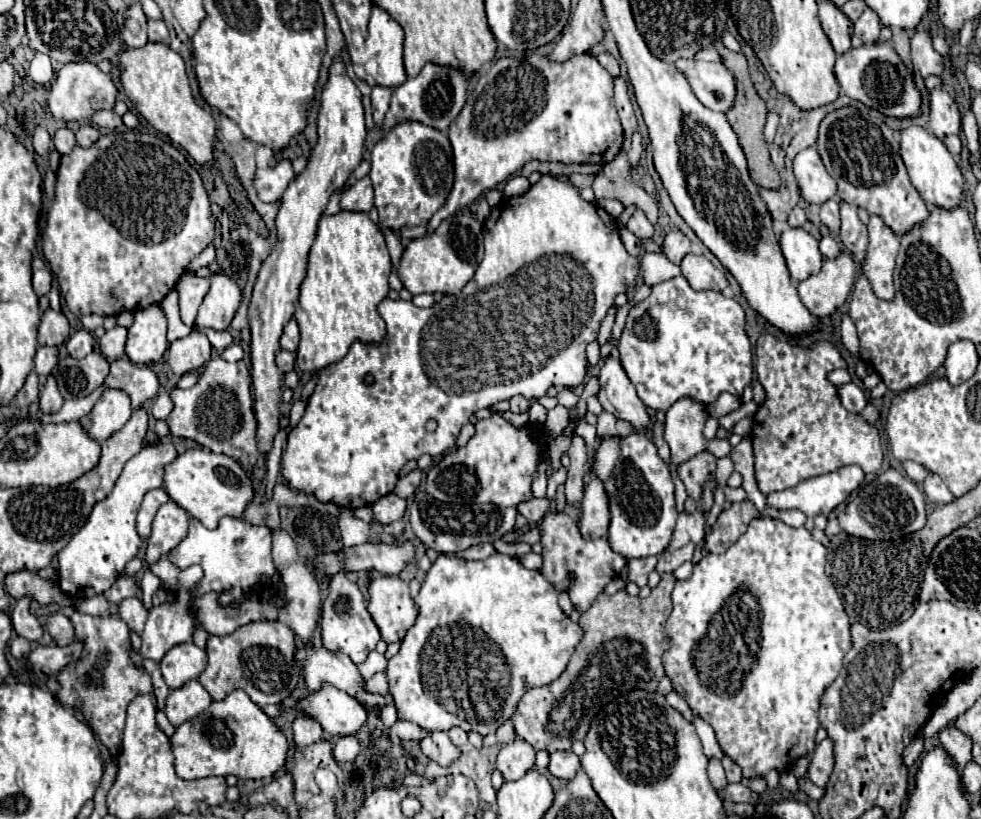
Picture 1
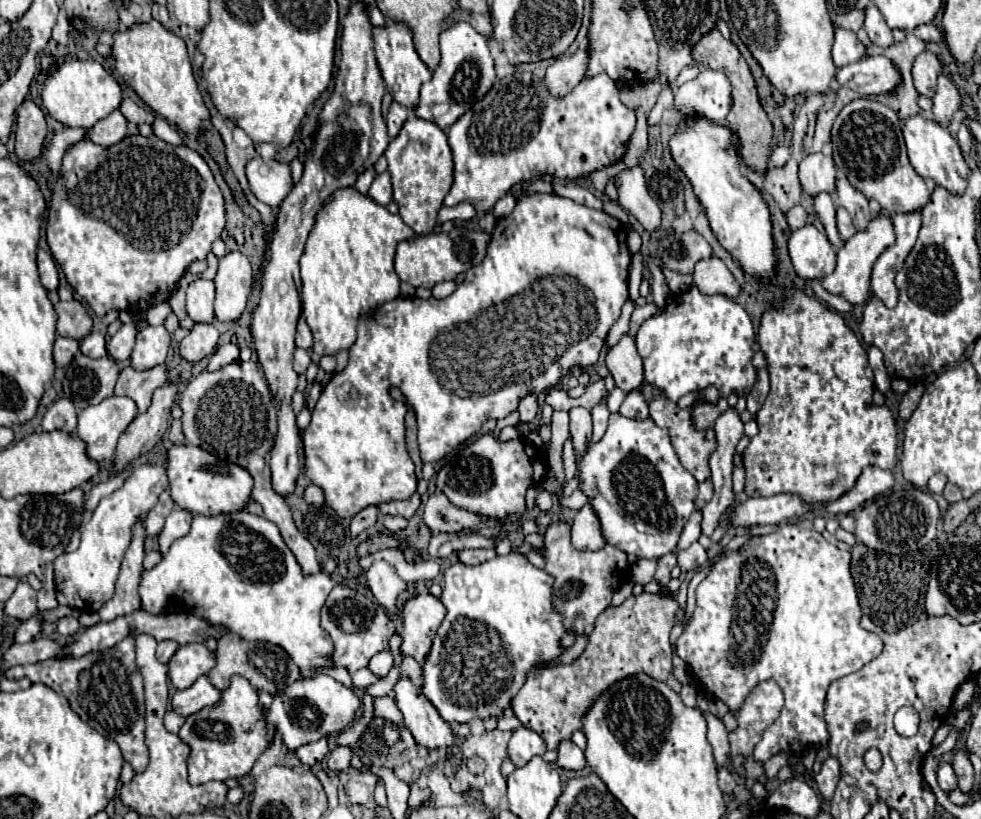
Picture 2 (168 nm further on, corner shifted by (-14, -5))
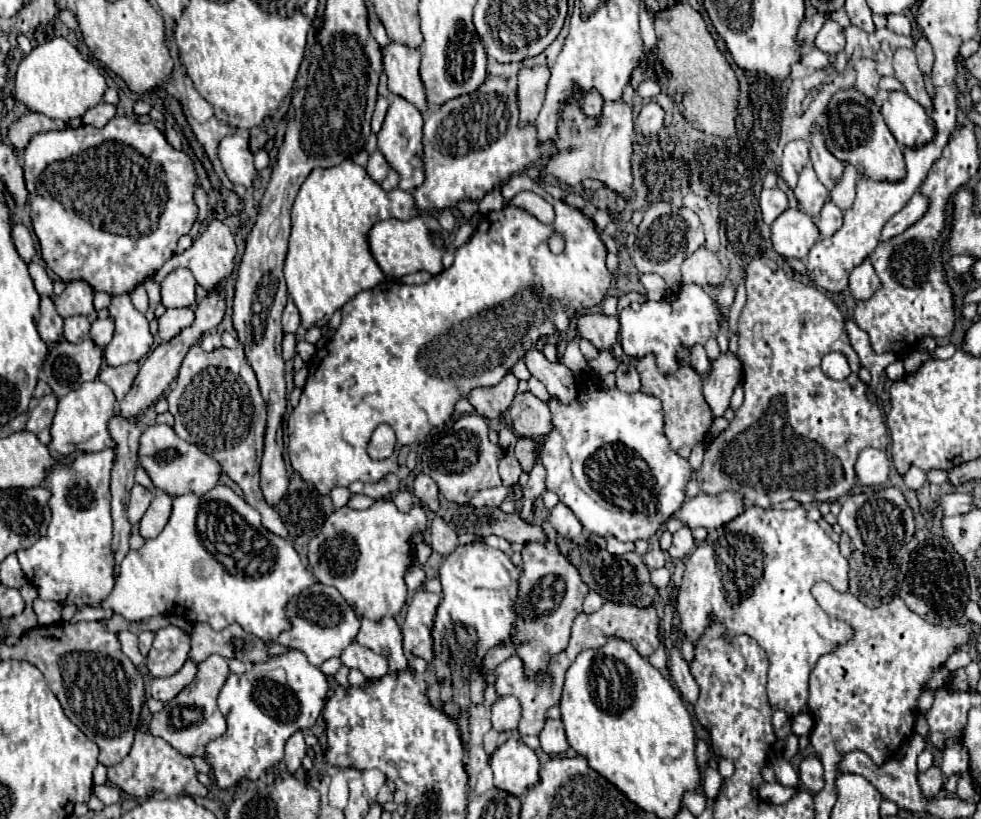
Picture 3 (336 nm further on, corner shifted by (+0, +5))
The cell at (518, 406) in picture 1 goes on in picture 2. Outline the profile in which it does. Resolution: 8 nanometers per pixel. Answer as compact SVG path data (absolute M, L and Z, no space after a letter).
M527 394L521 404L519 404L519 414L521 414L521 422L533 422L539 414L539 402L537 402L537 394Z

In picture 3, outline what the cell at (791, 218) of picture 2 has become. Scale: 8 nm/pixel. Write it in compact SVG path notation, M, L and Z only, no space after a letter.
M775 188L775 190L761 190L761 198L759 198L759 206L761 206L761 214L763 214L763 222L771 224L781 212L787 210L787 196L783 190Z

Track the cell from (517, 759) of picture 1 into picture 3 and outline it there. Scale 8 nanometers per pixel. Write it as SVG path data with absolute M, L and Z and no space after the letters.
M497 696L491 708L493 728L497 732L517 732L521 720L521 704L515 696Z

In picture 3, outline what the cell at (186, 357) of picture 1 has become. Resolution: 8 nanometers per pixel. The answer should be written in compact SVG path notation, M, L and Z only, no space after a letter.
M167 308L165 314L157 320L159 322L159 336L167 342L175 338L183 328L191 326L195 314L191 308Z

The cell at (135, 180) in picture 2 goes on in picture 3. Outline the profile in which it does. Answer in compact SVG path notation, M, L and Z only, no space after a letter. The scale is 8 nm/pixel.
M133 114L115 116L103 128L93 128L93 126L83 124L79 128L65 128L65 130L57 130L57 132L35 134L23 150L21 166L23 166L23 174L25 174L25 186L29 192L31 222L33 222L33 230L39 238L43 260L63 282L85 280L95 292L101 290L101 292L107 292L109 296L131 292L137 284L141 284L147 276L155 274L173 256L177 240L191 230L193 220L197 218L197 206L193 202L193 184L197 182L197 174L195 174L191 158L185 152L175 150L153 124L141 124L133 118Z

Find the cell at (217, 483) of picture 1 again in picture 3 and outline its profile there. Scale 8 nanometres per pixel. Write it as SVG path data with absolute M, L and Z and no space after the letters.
M153 424L145 428L145 432L139 438L137 460L141 468L145 468L145 472L149 474L153 486L167 492L169 496L179 496L187 492L195 492L197 496L203 496L219 482L219 474L221 474L221 466L217 464L217 460L203 454L195 444L181 440L173 432L173 428L165 424Z

